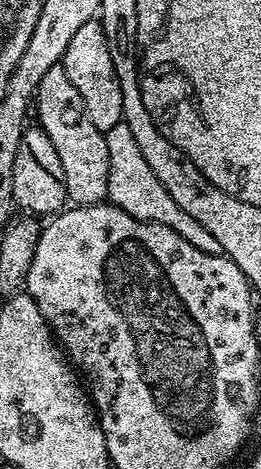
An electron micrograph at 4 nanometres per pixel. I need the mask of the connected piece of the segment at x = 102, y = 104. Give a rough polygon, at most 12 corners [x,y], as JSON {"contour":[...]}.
{"contour":[[98,20],[61,64],[85,115],[105,134],[123,121],[121,87]]}

